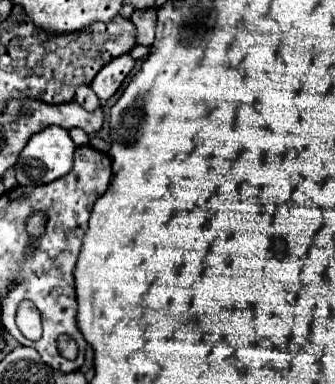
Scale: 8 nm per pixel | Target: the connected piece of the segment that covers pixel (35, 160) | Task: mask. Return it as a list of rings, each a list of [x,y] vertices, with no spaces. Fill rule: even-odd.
[[[47,127],[47,131],[33,135],[15,163],[19,185],[43,185],[67,175],[73,151],[75,143],[59,127]]]

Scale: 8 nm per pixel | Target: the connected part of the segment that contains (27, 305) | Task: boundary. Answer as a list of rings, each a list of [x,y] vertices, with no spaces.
[[[23,301],[17,309],[17,327],[32,341],[38,341],[42,335],[42,321],[37,307],[31,301]]]

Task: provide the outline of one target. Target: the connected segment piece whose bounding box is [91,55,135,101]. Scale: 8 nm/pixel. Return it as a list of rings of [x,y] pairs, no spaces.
[[[123,55],[123,59],[113,59],[93,79],[91,89],[97,93],[97,97],[101,101],[107,101],[109,97],[113,97],[117,93],[117,89],[121,87],[121,83],[125,81],[129,71],[133,69],[133,65],[135,65],[135,59],[131,55]]]

